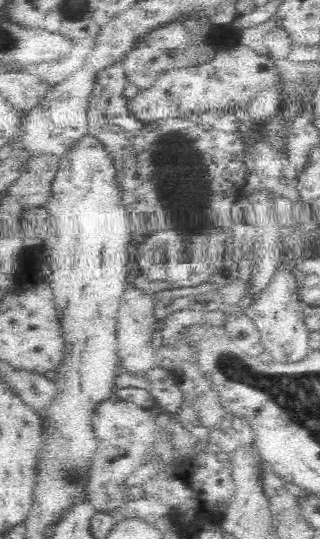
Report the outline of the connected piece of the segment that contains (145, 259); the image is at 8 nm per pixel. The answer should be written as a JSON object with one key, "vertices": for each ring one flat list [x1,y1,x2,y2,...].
{"vertices":[[121,61,114,62,112,66,108,68,102,68,98,70,94,76,94,82,92,84,91,95,93,101,91,103,91,112,88,113,88,134,92,135,96,140,102,143,104,149,108,155,110,155,110,160,112,166,115,168,115,178,116,185,120,189,120,194,122,195,122,203,124,203,124,209,130,216,130,223,132,224,132,261,133,269,136,271,136,275,139,280,147,285,149,288,154,289,156,294,160,296,169,306,178,306,185,301,194,299,200,295,207,287,207,283,212,280,217,280,218,284,230,284,230,279,239,280,246,276,246,267,244,266,241,258,235,254,234,251,225,251,225,255,221,252,209,252,209,246,214,246,218,244,218,250,220,250,220,238,222,234,226,238,236,238,236,232,234,230,228,230,228,228,218,228,220,226,220,218,222,218,222,208,216,208,218,204,214,200,222,200,220,196,224,196,224,190,222,186,224,184,218,184,220,182,220,162,244,162,244,150,254,150,253,144,244,144,244,138,240,136,240,114,237,112,224,112,220,114,200,114,194,113,190,114,190,118,170,118,168,120,161,119,152,123,145,123,138,121,134,115,128,113,128,107,124,105,124,100,126,100,126,95,130,92,126,82,125,82,125,71,123,70,123,63]]}

